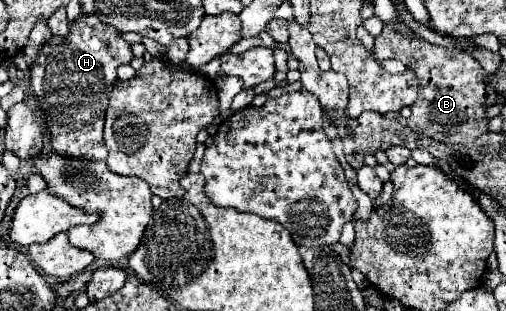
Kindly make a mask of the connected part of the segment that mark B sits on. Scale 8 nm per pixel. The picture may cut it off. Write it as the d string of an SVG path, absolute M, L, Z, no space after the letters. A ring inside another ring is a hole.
M386 25L382 35L376 37L376 59L398 59L418 77L418 99L410 107L412 115L408 127L416 133L424 133L440 143L464 143L470 145L482 133L488 131L490 119L486 117L486 91L482 65L464 51L452 51L442 45L424 41L422 37L408 39L398 31L390 31Z

